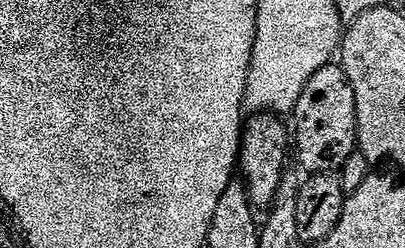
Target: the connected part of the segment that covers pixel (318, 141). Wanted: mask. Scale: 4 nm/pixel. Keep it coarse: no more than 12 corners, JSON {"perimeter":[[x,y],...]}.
{"perimeter":[[340,64],[311,70],[293,100],[303,173],[336,173],[353,147]]}

